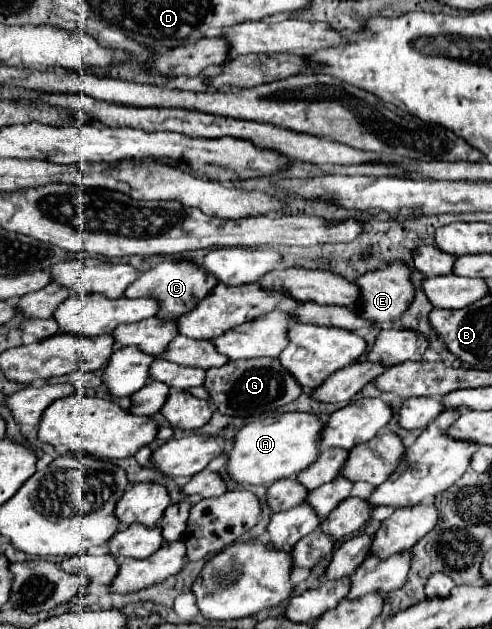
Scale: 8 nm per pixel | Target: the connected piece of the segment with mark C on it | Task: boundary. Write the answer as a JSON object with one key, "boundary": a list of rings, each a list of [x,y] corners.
{"boundary":[[[162,262],[154,266],[152,270],[140,274],[128,288],[126,288],[126,298],[154,298],[160,302],[158,318],[160,320],[176,320],[182,314],[190,312],[200,298],[204,298],[214,286],[216,278],[210,272],[204,272],[202,266],[196,266],[192,262]]]}

